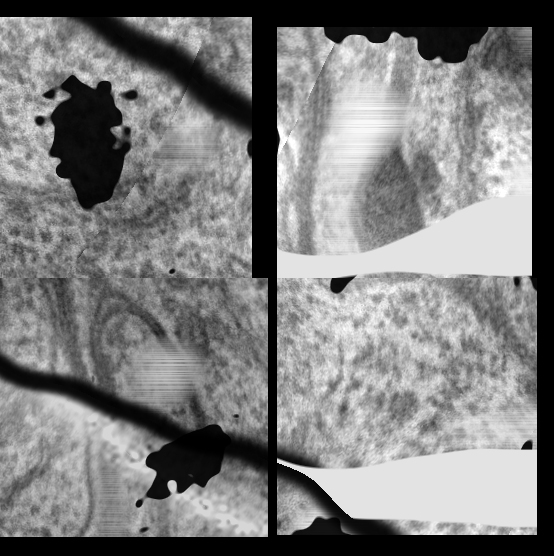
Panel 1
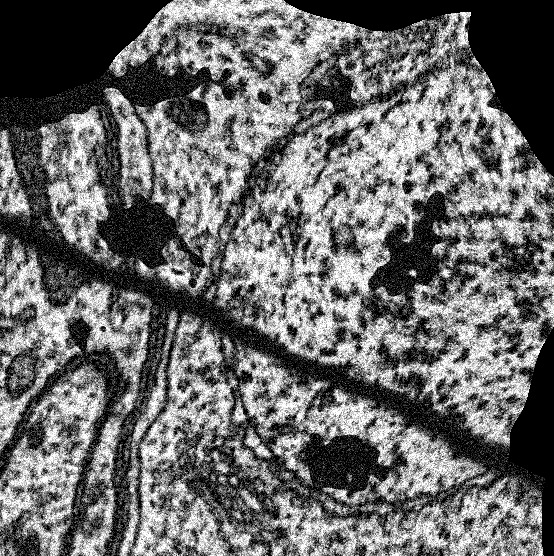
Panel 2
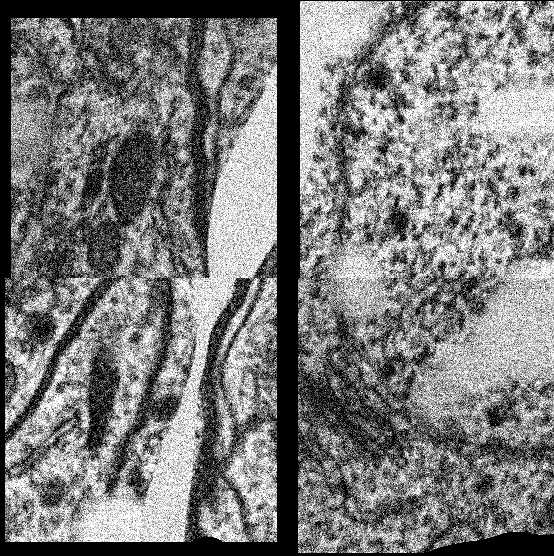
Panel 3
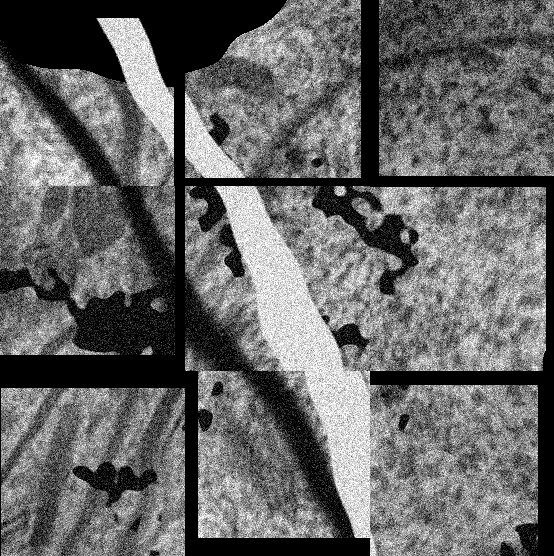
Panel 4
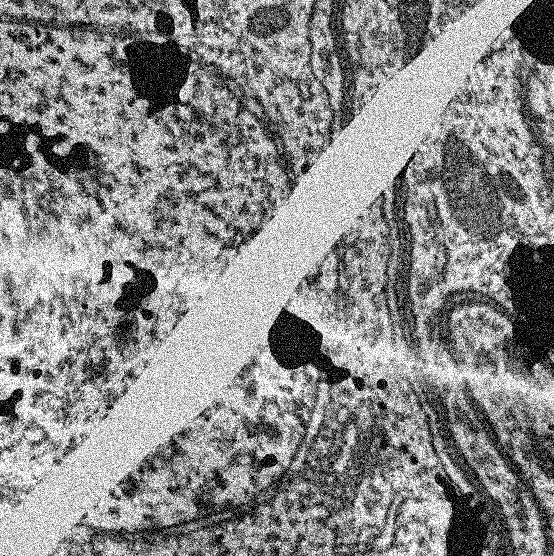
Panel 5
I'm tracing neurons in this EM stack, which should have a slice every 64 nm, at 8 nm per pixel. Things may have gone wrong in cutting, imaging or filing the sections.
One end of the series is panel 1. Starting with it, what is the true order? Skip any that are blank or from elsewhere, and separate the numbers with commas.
1, 2, 5, 4, 3

